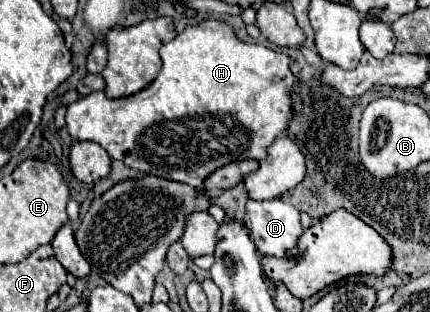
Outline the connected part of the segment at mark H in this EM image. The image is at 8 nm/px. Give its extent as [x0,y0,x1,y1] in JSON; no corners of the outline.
[67,20,297,186]

